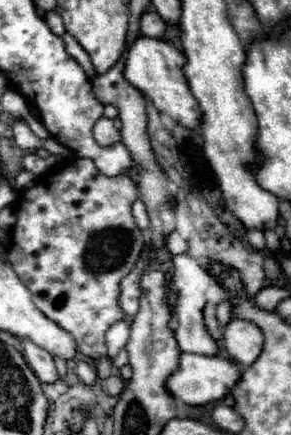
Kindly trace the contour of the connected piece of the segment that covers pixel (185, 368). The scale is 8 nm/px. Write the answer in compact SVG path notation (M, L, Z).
M182 352L178 370L172 372L166 380L166 390L176 400L182 400L184 404L204 406L204 404L222 400L228 394L228 390L238 382L238 378L240 378L240 368L234 362L226 360L226 358L220 358L220 356L208 358L208 356L200 356L200 354Z

